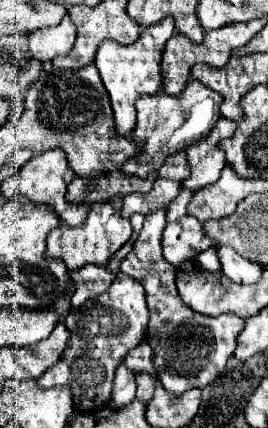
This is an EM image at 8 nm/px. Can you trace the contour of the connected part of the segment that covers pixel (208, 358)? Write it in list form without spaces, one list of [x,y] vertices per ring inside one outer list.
[[[158,209],[146,217],[134,249],[120,263],[120,271],[142,283],[142,287],[146,289],[146,301],[150,309],[146,341],[156,351],[160,351],[154,355],[156,375],[168,391],[182,395],[184,391],[194,387],[204,389],[224,371],[228,357],[236,349],[238,335],[244,329],[244,319],[232,313],[208,317],[184,305],[176,291],[176,269],[172,269],[172,265],[162,255],[164,225],[166,209]]]

